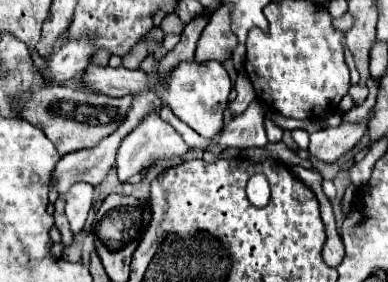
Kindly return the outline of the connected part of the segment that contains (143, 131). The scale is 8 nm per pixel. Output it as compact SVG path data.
M150 112L144 116L144 120L122 140L118 154L116 154L116 168L118 168L118 178L124 184L130 176L134 176L136 172L140 172L142 168L146 168L150 162L156 160L164 160L164 158L172 158L172 156L182 156L186 154L190 148L186 146L186 142L182 140L182 136L160 118L158 112Z

